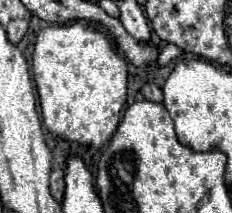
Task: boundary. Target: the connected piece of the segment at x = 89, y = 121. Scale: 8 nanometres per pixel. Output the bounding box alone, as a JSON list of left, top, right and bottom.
[32,22,128,146]

